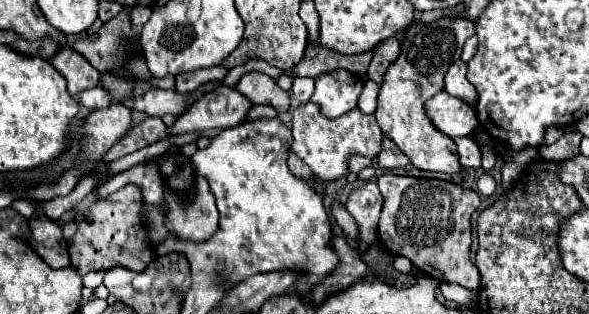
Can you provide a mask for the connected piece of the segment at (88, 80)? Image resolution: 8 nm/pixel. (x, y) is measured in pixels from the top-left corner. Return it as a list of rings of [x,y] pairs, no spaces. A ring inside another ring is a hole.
[[[60,48],[54,54],[54,64],[52,64],[68,82],[68,92],[76,98],[82,90],[98,86],[100,72],[88,64],[88,60],[70,50],[70,48]]]

